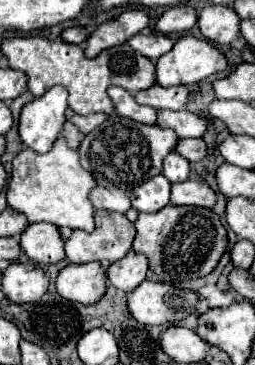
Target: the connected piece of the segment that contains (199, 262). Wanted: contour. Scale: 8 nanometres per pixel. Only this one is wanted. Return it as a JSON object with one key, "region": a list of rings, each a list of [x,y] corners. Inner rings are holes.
{"region":[[[167,205],[157,213],[139,213],[135,221],[137,237],[133,251],[149,259],[149,269],[163,281],[177,285],[181,281],[209,275],[227,249],[227,233],[219,217],[203,207]]]}

